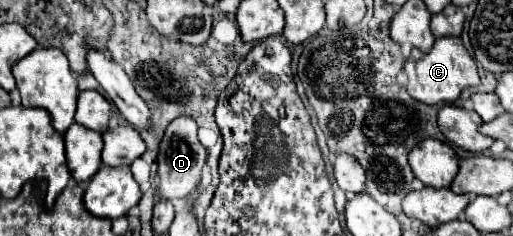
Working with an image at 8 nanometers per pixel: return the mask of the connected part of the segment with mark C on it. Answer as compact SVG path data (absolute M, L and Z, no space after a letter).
M442 37L436 39L434 47L428 53L412 49L412 55L406 59L404 71L408 75L408 93L422 103L436 105L436 103L454 103L462 89L476 87L480 83L478 69L466 47L462 45L460 37Z

